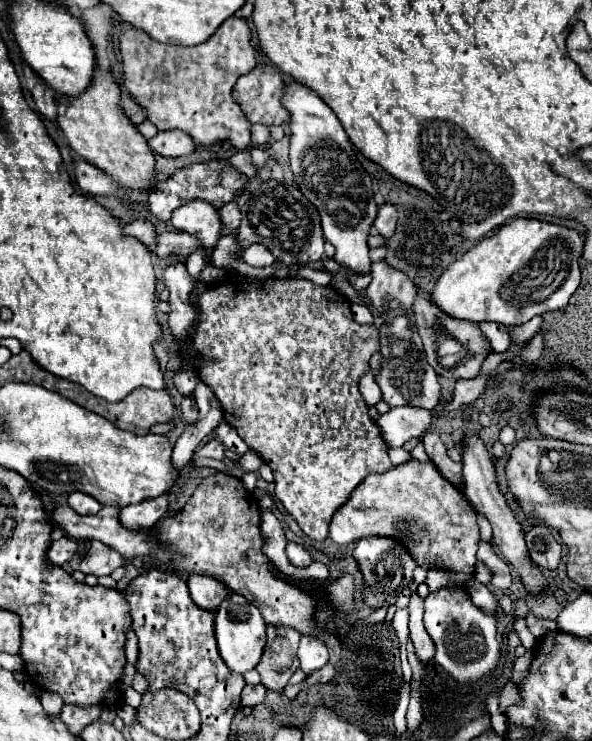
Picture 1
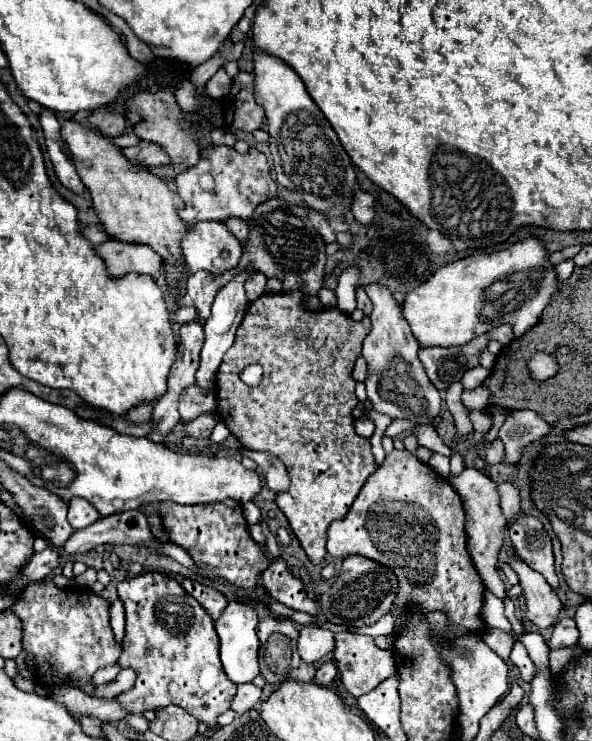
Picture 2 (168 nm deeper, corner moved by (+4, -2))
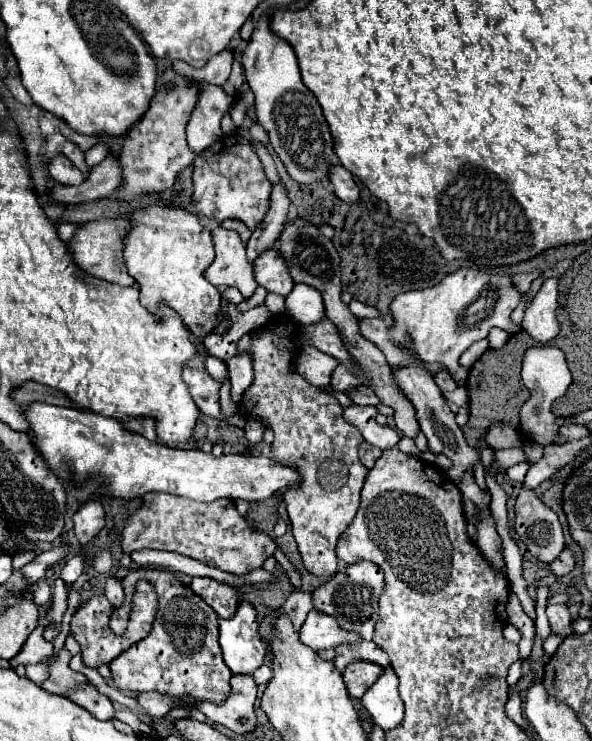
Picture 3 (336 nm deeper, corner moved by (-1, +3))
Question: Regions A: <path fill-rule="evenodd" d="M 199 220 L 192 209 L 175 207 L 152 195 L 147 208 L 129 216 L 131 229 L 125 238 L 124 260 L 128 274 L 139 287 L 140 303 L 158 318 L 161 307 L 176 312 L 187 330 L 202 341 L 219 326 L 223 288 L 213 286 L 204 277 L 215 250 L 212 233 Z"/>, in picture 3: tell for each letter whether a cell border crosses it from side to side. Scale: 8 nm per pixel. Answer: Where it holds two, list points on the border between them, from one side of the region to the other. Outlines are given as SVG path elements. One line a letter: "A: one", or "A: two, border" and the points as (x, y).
A: one

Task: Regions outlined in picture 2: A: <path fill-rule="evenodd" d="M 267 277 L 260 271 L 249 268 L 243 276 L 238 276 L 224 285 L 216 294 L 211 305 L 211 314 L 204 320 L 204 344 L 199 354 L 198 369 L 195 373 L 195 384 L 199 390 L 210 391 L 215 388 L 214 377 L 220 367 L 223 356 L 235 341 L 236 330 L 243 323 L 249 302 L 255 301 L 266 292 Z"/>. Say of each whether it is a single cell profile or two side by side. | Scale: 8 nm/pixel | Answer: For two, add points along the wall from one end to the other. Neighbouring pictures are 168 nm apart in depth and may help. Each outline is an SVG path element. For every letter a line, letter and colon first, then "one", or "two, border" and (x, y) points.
A: two, border (253, 270), (247, 276), (243, 285), (244, 292), (249, 301)

